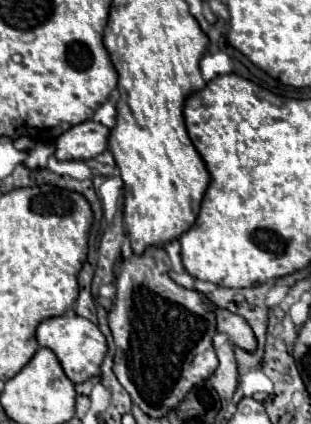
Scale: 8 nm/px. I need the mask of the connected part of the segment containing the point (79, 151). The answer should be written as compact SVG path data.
M83 121L73 129L65 131L55 143L55 159L57 161L73 161L73 159L93 159L107 149L109 129L95 121Z

